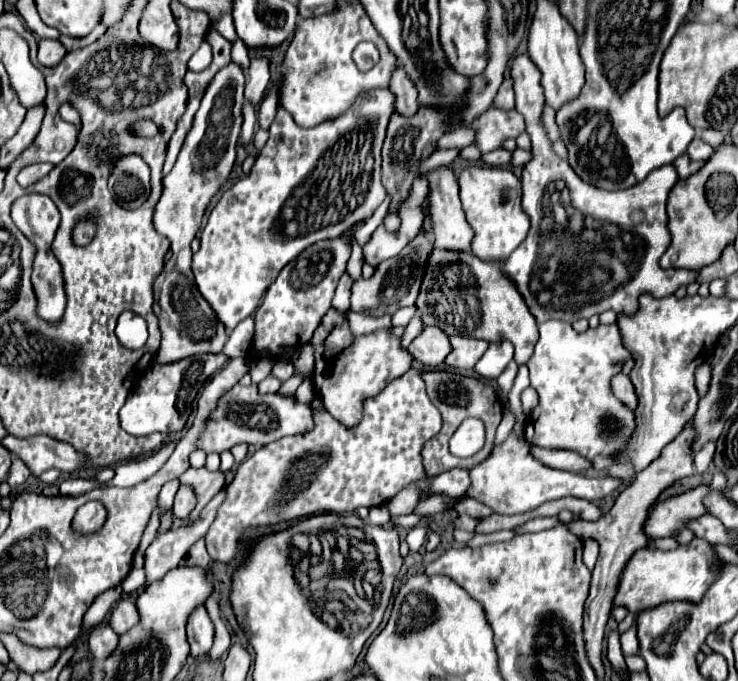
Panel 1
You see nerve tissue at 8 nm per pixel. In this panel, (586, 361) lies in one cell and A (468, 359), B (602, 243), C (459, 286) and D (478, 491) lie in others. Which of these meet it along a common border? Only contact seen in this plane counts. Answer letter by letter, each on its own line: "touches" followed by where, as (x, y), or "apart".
A: apart
B: touches (556, 319)
C: touches (534, 344)
D: touches (527, 440)

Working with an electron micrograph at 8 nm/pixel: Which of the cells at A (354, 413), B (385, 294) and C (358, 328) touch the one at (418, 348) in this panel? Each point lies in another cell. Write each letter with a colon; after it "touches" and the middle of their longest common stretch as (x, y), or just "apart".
A: touches (409, 353)
B: apart
C: apart

